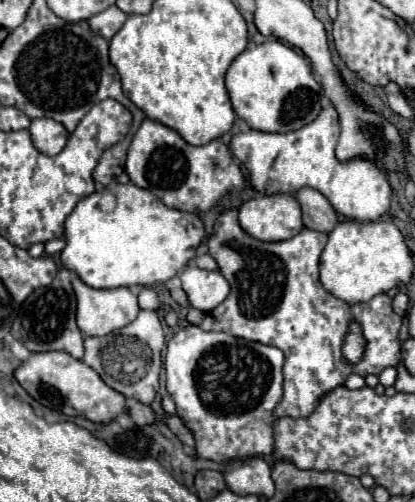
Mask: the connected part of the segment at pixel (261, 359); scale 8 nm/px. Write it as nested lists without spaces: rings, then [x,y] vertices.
[[[195,324],[181,328],[167,342],[165,386],[177,406],[181,420],[195,436],[199,458],[207,458],[213,462],[229,462],[237,458],[251,458],[257,454],[259,456],[273,454],[275,448],[273,410],[283,398],[283,364],[285,364],[285,356],[275,346],[243,340],[227,332],[207,332]]]

